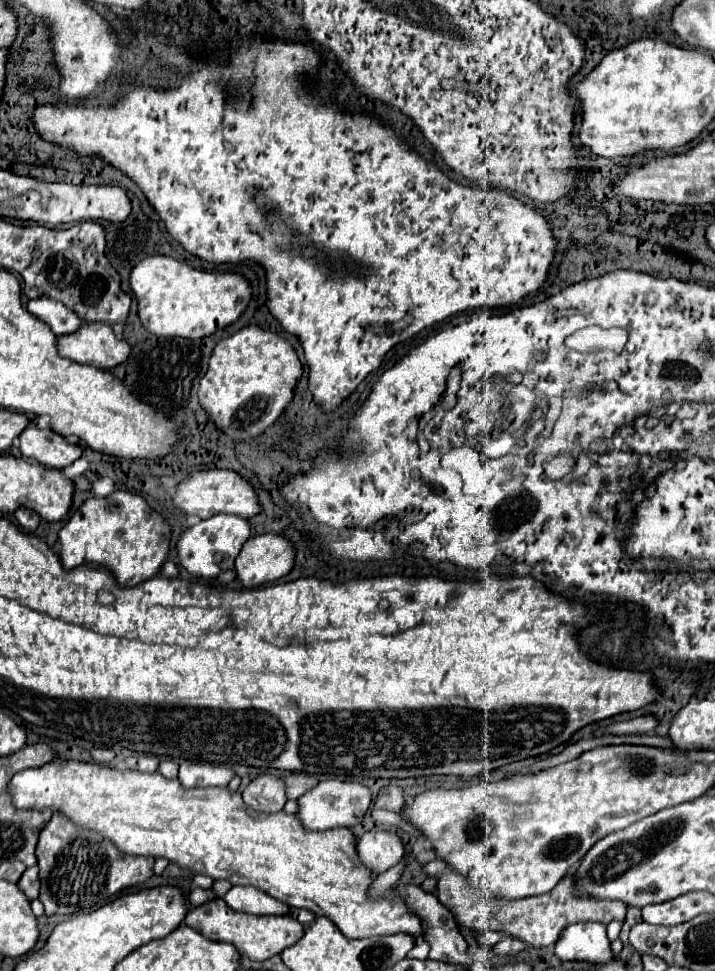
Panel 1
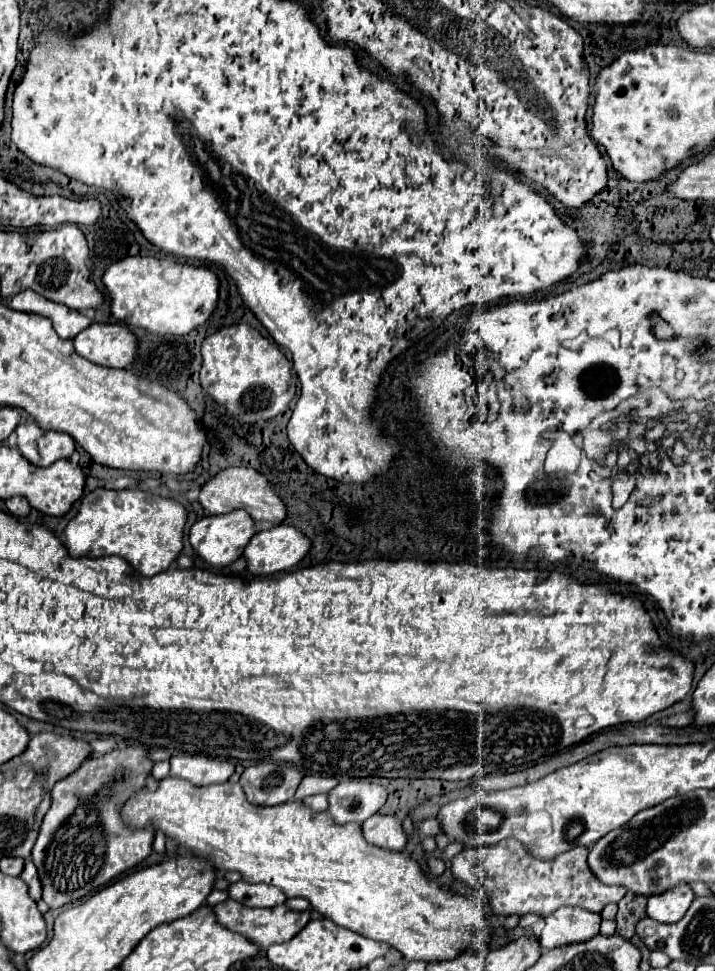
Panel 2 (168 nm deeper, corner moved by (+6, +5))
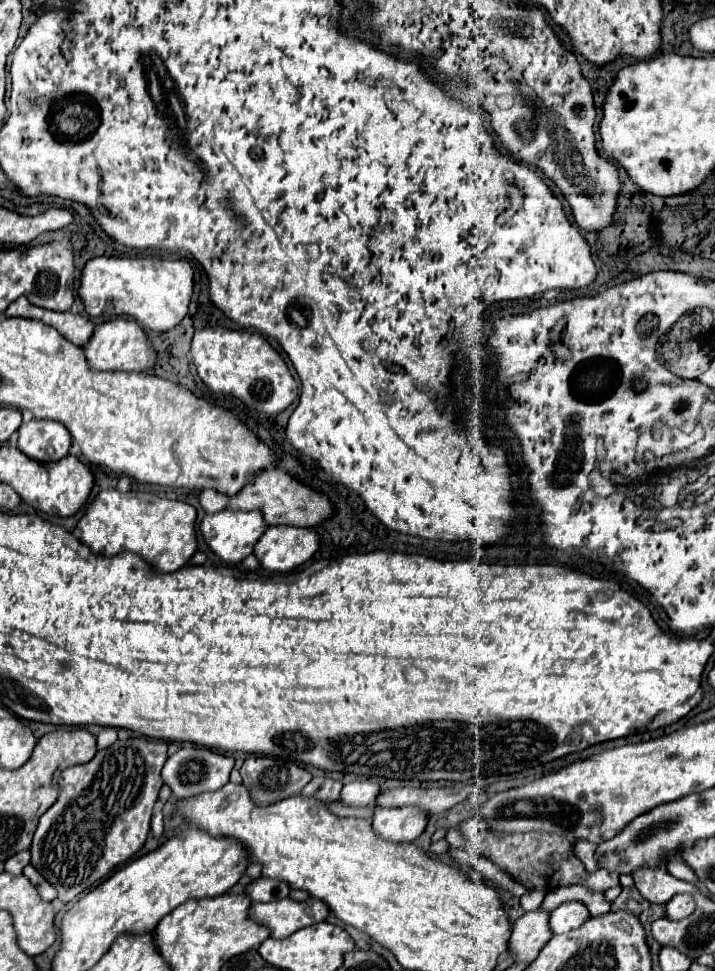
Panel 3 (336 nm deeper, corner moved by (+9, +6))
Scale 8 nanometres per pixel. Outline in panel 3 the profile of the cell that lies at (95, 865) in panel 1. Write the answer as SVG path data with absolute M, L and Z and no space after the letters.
M131 737L125 743L115 741L111 747L97 751L97 755L89 763L75 765L63 771L59 781L59 799L41 815L31 845L31 865L59 891L61 901L73 901L77 895L87 891L91 885L111 873L119 863L131 859L143 847L149 833L153 805L163 785L161 769L165 759L165 741L147 741L145 737Z

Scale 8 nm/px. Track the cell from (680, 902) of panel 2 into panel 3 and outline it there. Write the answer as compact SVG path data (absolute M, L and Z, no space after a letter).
M681 893L675 895L669 903L667 903L667 917L673 921L679 921L683 917L689 917L695 911L695 899L689 893Z

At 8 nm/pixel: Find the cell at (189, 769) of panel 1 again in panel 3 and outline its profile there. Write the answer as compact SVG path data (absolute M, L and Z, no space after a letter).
M181 747L175 755L171 755L161 771L163 781L171 787L175 797L193 797L205 791L215 791L229 783L229 773L233 769L233 757L225 757L219 753L213 753L211 749L203 747Z

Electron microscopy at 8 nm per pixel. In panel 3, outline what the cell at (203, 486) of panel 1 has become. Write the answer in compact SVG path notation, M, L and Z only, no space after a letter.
M267 469L257 473L251 485L245 485L237 495L229 497L229 509L253 511L259 509L267 525L293 525L293 527L315 527L333 515L333 503L327 495L303 485L293 475L281 469Z

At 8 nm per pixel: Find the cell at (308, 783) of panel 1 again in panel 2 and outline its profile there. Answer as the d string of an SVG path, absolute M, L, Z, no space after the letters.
M304 776L298 790L296 790L296 796L294 800L302 800L304 796L310 796L310 794L320 794L320 792L328 792L332 790L334 786L338 784L336 778L324 778L324 776Z

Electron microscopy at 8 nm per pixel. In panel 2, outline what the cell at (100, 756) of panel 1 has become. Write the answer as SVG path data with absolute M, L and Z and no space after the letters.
M113 737L97 738L90 742L93 752L98 755L104 755L116 748L116 741Z

